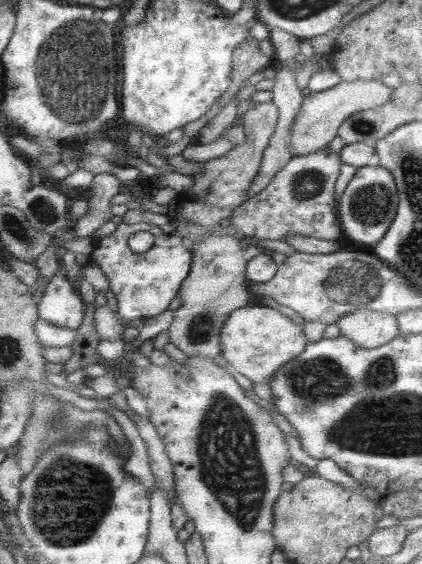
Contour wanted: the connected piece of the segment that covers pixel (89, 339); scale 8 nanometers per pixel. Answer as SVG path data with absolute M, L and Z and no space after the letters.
M94 303L84 306L84 316L81 318L81 324L75 330L70 346L71 356L65 360L63 365L65 374L71 374L87 365L93 365L101 358L96 351L99 338L95 332L95 322L93 322L94 312Z

